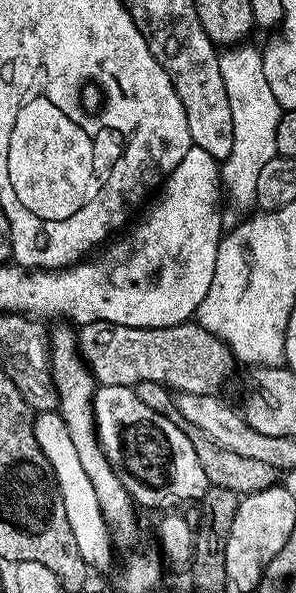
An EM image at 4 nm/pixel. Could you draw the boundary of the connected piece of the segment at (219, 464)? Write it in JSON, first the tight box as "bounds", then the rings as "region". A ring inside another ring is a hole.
{"bounds":[133,380,280,496],"region":[[[145,380],[138,382],[133,388],[137,392],[141,404],[145,404],[145,408],[153,408],[153,412],[161,412],[161,416],[173,420],[173,424],[177,424],[177,428],[181,428],[181,432],[185,432],[185,436],[189,436],[189,444],[193,444],[193,452],[197,452],[197,460],[201,460],[201,469],[204,470],[205,476],[212,486],[232,490],[233,493],[242,496],[261,492],[280,481],[280,471],[265,464],[263,460],[249,460],[249,456],[237,456],[237,452],[229,452],[229,448],[221,448],[221,444],[217,444],[217,440],[213,440],[213,436],[209,436],[201,428],[197,428],[197,424],[192,424],[184,416],[182,410],[176,406],[172,391],[163,383]]]}

